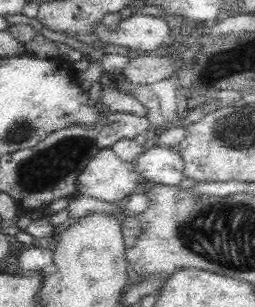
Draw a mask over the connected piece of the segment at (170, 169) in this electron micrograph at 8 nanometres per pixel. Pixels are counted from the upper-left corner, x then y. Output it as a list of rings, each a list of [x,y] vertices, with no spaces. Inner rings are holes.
[[[168,147],[145,150],[133,164],[141,181],[147,184],[174,187],[182,180],[182,159]]]

